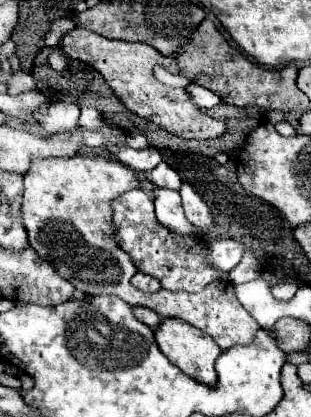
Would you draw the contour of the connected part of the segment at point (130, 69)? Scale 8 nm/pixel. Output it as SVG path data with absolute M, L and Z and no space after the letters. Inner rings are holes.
M76 26L74 30L62 36L58 46L66 56L94 66L128 110L132 110L134 114L142 118L148 118L150 122L158 124L166 132L180 136L180 138L196 138L196 140L210 140L210 138L218 138L224 134L224 122L210 118L202 114L200 108L192 106L192 100L188 98L188 92L184 88L170 88L154 78L152 68L156 64L162 64L174 74L178 74L178 70L176 70L174 60L162 56L150 44L144 44L144 42L130 44L124 40L108 40L92 30Z

